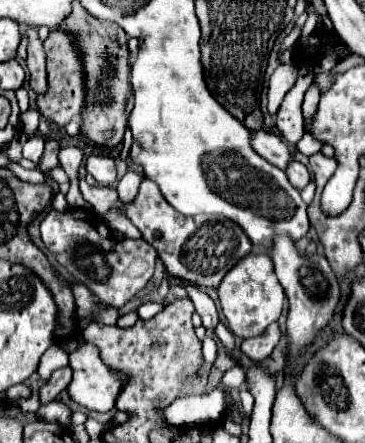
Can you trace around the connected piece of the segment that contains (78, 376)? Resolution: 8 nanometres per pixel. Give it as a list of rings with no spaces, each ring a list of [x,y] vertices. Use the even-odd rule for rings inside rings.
[[[82,345],[70,355],[70,367],[74,369],[72,383],[68,385],[70,399],[90,411],[112,411],[124,387],[124,377],[106,367],[98,347]]]

